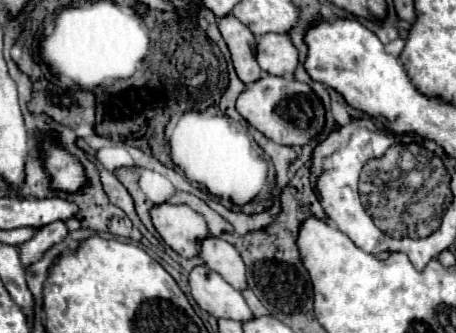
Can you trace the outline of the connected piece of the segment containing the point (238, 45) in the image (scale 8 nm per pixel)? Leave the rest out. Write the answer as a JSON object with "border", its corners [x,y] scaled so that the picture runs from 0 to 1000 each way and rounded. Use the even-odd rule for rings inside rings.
{"border":[[[487,51],[482,69],[482,99],[509,159],[509,183],[513,183],[513,207],[522,219],[522,231],[548,255],[557,243],[566,243],[575,231],[575,207],[561,183],[561,111],[557,99],[526,69],[518,51]]]}

